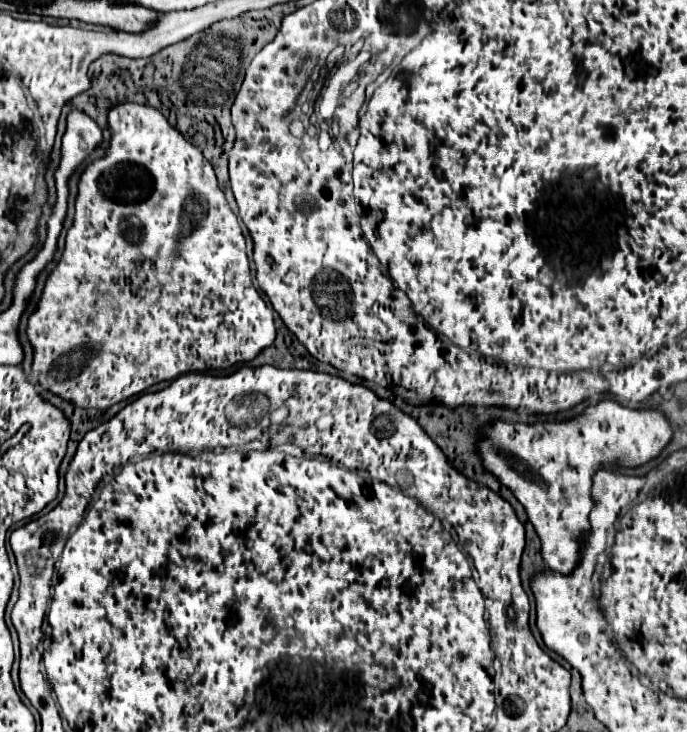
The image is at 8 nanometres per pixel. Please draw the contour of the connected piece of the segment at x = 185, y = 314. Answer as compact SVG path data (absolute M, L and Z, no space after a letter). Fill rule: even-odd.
M122 101L108 109L108 129L110 129L110 145L106 147L104 157L92 161L82 173L78 181L78 195L74 203L74 219L86 217L94 219L94 223L84 223L82 229L70 229L66 235L66 249L62 253L62 259L56 263L56 267L50 271L42 297L34 309L34 313L28 317L26 337L34 349L32 359L32 371L38 375L38 381L42 387L52 391L54 395L62 397L64 401L74 403L74 407L80 409L108 409L120 401L126 401L130 397L140 395L148 387L160 383L160 381L172 381L186 373L202 373L210 369L228 369L236 363L248 363L252 361L262 349L270 347L276 339L276 327L272 309L266 307L264 299L256 291L255 284L250 273L252 258L246 253L246 241L236 215L226 203L226 197L216 181L214 169L210 161L202 155L198 147L194 147L190 141L184 139L184 135L168 123L168 119L162 115L162 111L140 105L134 101ZM94 185L100 185L100 195L90 193Z

